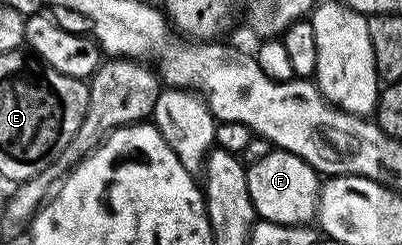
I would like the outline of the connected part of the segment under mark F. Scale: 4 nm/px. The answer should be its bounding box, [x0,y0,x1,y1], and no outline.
[246,148,320,226]

